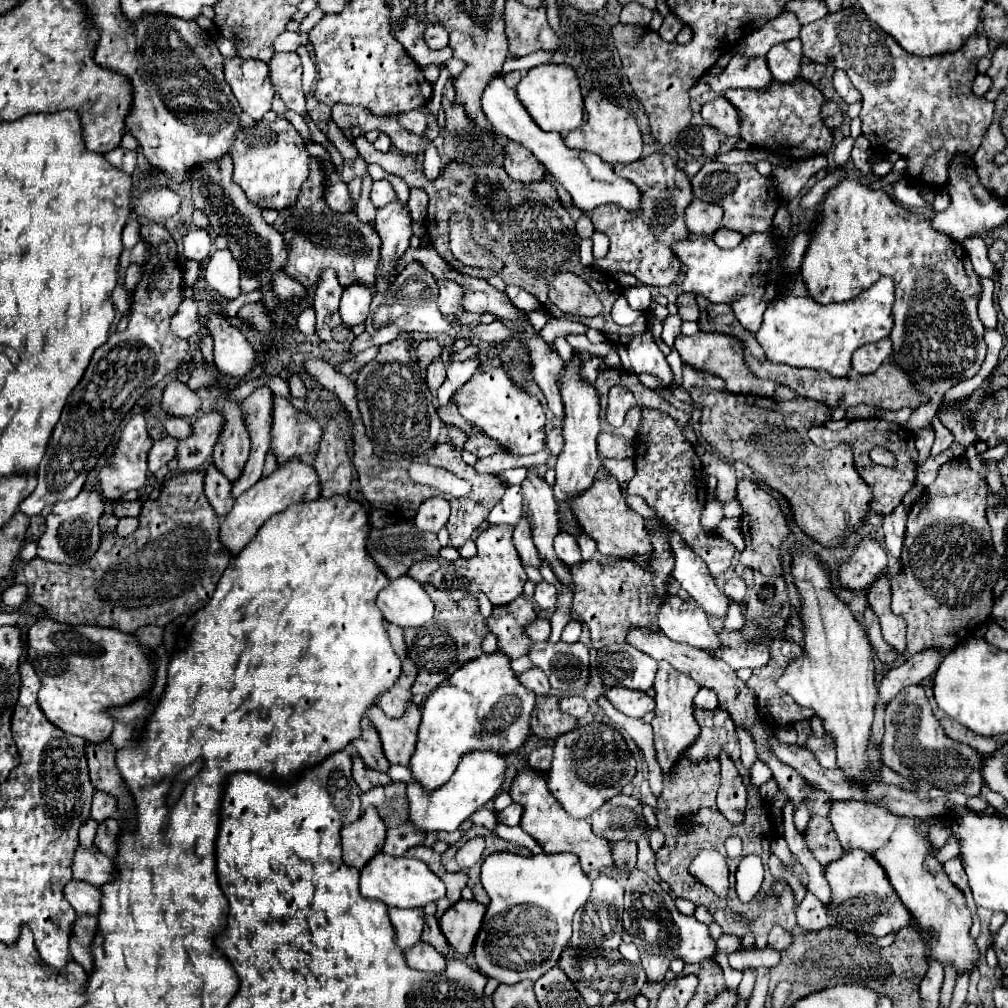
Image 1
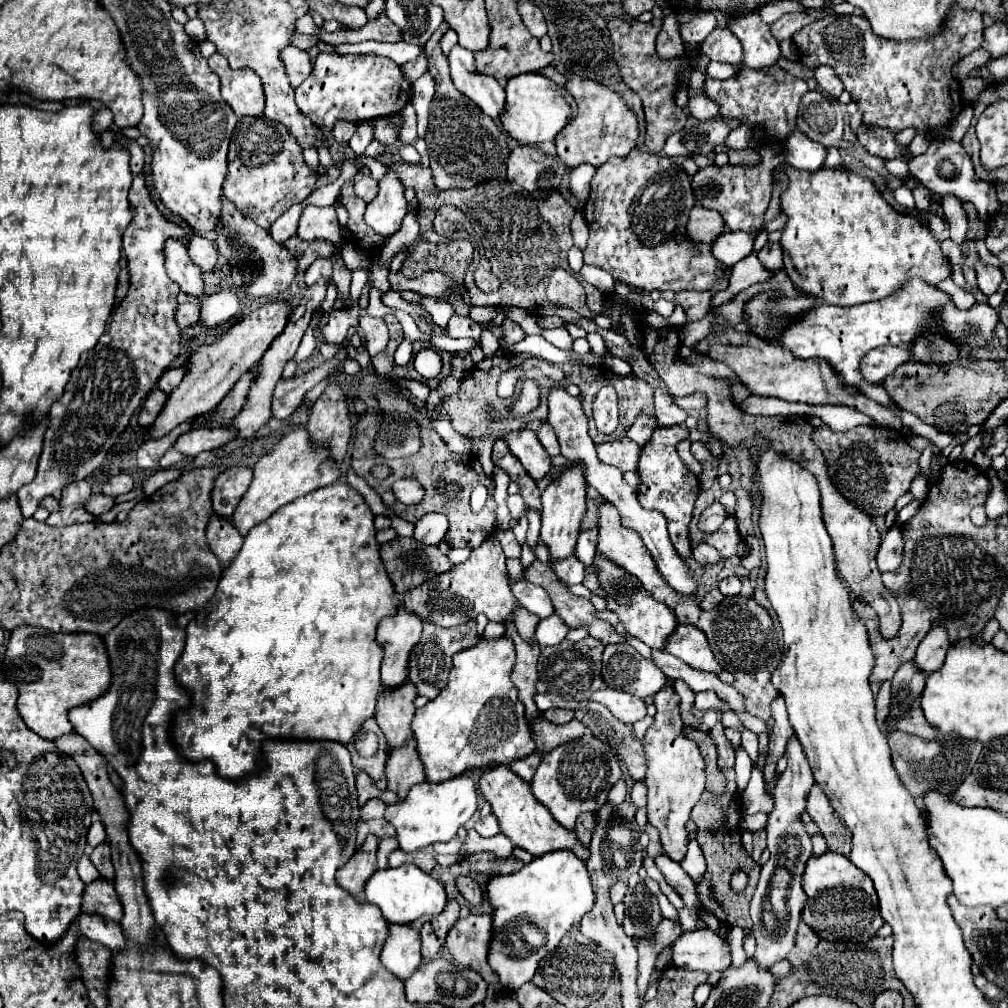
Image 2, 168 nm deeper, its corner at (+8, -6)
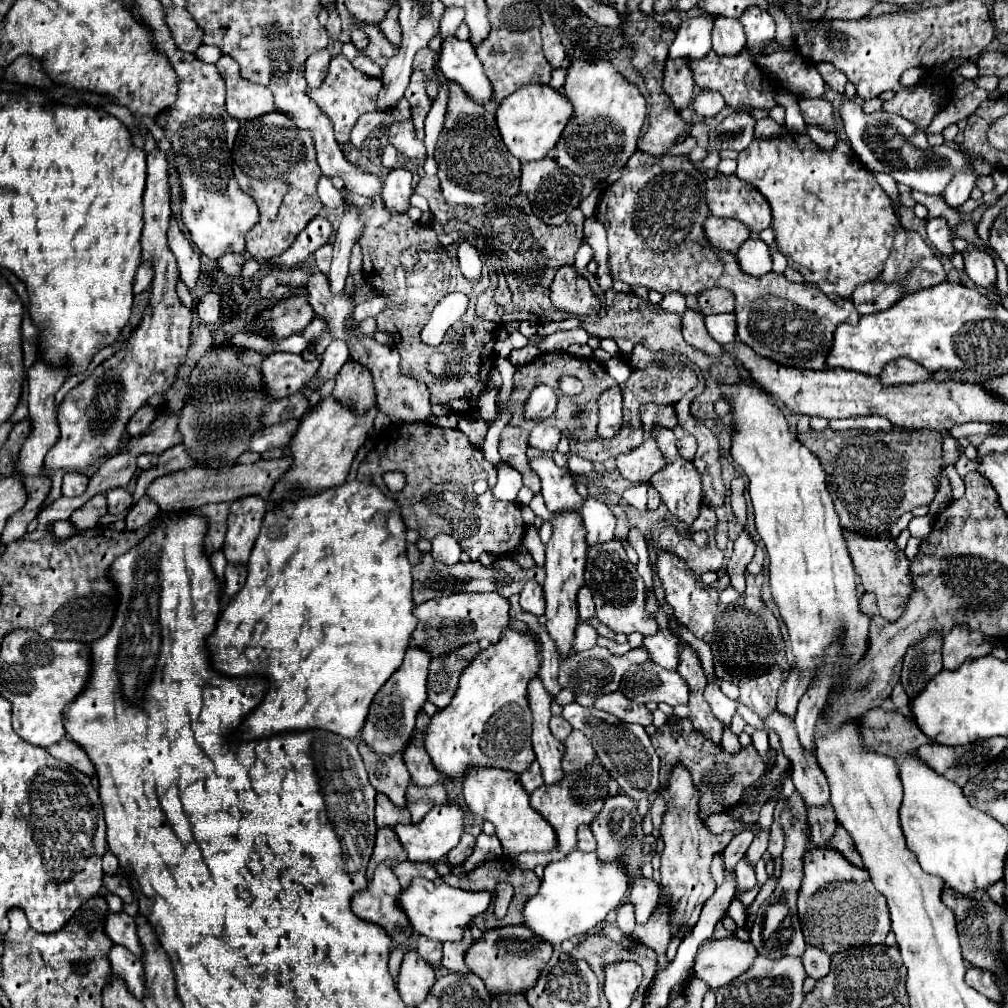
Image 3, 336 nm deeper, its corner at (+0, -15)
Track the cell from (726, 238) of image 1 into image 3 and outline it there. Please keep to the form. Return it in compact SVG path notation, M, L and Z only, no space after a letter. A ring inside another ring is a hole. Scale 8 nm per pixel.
M747 239L739 251L735 253L737 263L741 267L743 273L753 275L753 277L761 277L765 273L771 271L771 255L769 255L769 247L761 241L761 239Z

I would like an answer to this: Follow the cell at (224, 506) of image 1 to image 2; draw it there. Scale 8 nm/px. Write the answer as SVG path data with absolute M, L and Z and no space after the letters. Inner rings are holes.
M213 516L207 526L207 542L211 552L219 558L221 568L225 570L233 562L233 558L239 554L243 536L231 522L223 522L223 518Z

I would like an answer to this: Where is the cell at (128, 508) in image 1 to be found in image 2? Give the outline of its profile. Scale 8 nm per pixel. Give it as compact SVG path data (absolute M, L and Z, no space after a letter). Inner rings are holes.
M91 494L89 500L85 502L85 510L93 516L101 516L105 512L109 512L115 506L115 498L105 496L105 494Z

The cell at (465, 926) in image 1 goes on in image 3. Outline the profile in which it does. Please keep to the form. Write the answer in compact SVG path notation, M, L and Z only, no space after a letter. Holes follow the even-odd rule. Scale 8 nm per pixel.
M525 925L497 927L485 931L481 939L473 941L473 945L467 949L465 963L475 975L479 975L485 981L485 987L491 995L525 993L537 981L551 953L553 949L539 937L535 939L535 935L531 935L531 931Z

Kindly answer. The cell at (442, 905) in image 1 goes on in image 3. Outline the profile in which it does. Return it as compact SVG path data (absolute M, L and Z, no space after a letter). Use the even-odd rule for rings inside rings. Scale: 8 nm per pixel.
M469 929L463 933L463 939L459 943L443 943L443 961L441 961L443 967L453 973L469 973L469 969L465 967L463 955L471 943L473 943L473 937Z

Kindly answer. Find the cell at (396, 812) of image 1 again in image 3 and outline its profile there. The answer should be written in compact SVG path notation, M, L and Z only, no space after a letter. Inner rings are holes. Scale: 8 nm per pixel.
M383 827L377 829L377 837L375 837L375 851L371 855L369 861L369 869L367 869L367 879L371 879L373 869L377 865L377 861L383 861L385 865L393 867L401 861L407 859L407 853L403 851L403 845L399 845L399 839L395 835L395 831L391 827Z

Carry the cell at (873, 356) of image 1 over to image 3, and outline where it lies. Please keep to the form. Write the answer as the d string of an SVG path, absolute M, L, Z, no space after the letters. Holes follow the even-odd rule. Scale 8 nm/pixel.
M893 359L891 363L887 363L887 367L883 367L879 379L883 385L891 387L891 385L903 385L903 383L917 383L917 381L927 381L931 377L931 371L927 371L925 367L921 367L919 363L915 363L913 359Z

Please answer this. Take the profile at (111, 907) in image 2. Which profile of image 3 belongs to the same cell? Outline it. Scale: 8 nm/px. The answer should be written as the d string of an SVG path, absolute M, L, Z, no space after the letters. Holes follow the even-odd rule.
M121 911L121 913L109 913L107 915L107 919L105 919L105 933L107 933L107 937L113 943L127 947L133 955L141 957L141 943L137 939L135 921L125 911Z

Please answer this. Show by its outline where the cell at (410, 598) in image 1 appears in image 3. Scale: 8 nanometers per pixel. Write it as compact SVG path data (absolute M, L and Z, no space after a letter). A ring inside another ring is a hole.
M409 647L405 651L405 659L401 667L389 677L389 681L381 687L375 695L369 717L361 731L361 737L377 751L377 753L401 753L405 743L411 739L415 717L421 705L427 701L427 669L429 669L431 655L427 651L419 651L419 647Z

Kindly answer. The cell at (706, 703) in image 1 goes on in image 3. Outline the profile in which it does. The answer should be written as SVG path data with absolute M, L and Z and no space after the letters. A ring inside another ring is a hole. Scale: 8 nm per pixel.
M719 681L709 683L705 687L705 701L711 705L713 715L721 721L721 723L731 723L733 715L735 715L735 701L731 701L729 697L725 697L719 689Z

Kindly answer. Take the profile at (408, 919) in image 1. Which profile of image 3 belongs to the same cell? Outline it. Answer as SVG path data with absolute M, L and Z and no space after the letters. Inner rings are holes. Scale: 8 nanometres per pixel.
M409 951L399 967L397 989L401 999L409 1005L419 1005L427 997L433 983L435 983L433 967L427 961L421 961L417 951Z

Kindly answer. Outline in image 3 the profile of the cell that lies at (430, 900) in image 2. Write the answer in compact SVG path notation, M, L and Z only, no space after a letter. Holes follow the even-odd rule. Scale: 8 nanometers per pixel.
M415 877L407 889L399 895L399 909L407 915L415 933L437 941L459 941L463 937L463 927L471 923L475 915L487 911L491 901L489 891L463 891L449 887L445 883L433 883L423 877Z

